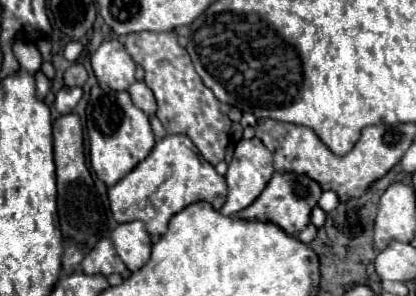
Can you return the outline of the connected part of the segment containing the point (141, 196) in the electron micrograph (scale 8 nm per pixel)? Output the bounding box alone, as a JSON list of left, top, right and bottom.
[109,135,225,235]

